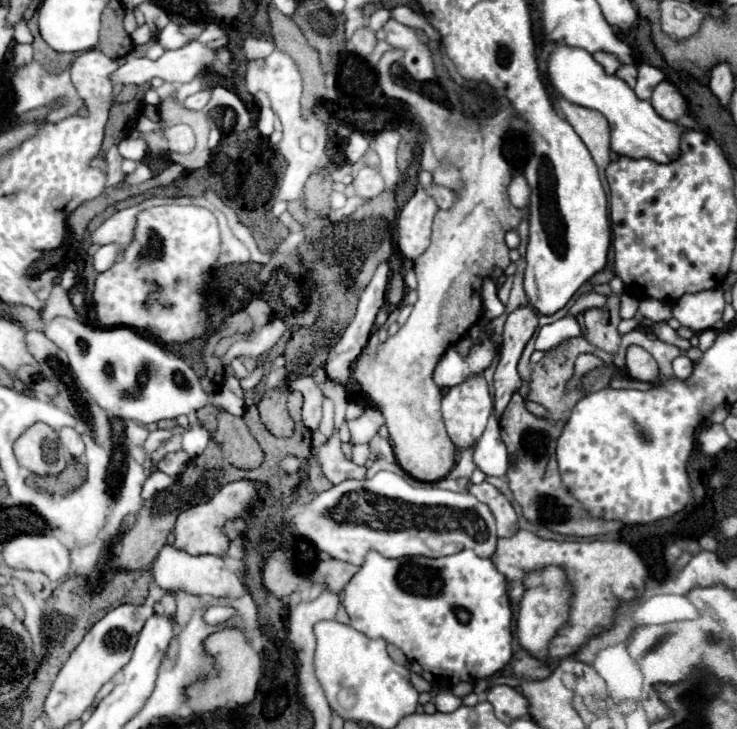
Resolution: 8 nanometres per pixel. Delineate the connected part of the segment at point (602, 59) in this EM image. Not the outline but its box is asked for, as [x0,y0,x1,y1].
[594,52,620,74]

